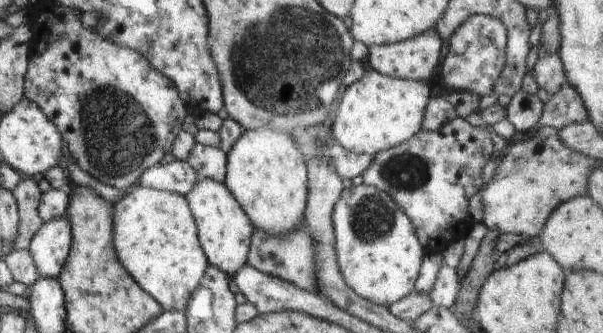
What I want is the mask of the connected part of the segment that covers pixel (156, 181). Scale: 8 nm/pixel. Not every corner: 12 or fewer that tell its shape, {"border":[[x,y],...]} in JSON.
{"border":[[186,162],[146,169],[137,185],[190,194],[196,171]]}

